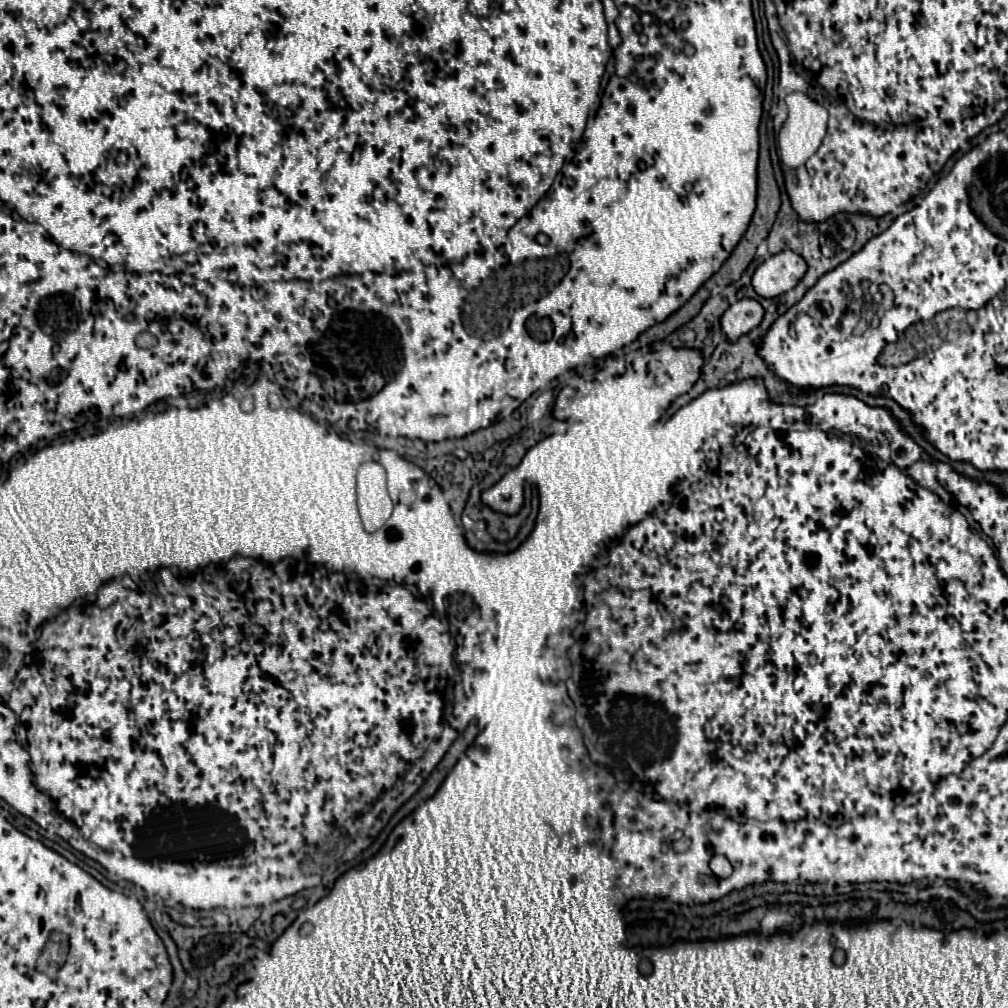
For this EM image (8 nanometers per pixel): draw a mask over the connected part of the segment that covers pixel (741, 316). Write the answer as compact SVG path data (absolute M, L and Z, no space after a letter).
M753 299L733 303L721 317L721 329L727 341L737 341L741 335L755 329L763 319L763 307Z

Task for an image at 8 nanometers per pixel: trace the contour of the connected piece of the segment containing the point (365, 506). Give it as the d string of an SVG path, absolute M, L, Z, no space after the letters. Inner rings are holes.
M363 463L355 473L357 513L369 533L377 531L393 513L393 501L385 485L385 469L375 463Z

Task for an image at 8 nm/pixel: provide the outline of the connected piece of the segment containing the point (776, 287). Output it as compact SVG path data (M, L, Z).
M781 251L763 261L753 275L753 289L759 297L773 299L793 289L805 275L807 265L799 253Z

